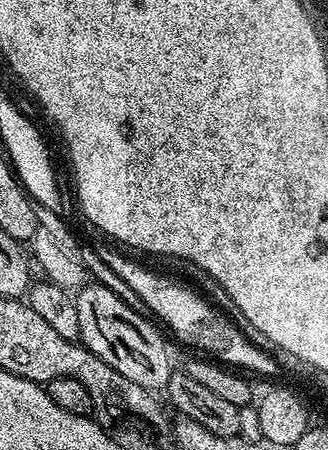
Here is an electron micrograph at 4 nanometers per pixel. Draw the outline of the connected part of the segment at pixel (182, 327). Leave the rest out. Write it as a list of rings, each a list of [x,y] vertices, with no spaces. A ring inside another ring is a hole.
[[[101,240],[101,243],[94,245],[93,250],[119,278],[132,287],[133,292],[145,302],[148,311],[152,315],[154,313],[185,345],[203,351],[200,353],[225,366],[248,373],[257,372],[271,376],[278,372],[279,366],[274,358],[253,345],[225,313],[211,306],[195,289],[149,270],[110,248],[113,247],[110,243],[105,243],[107,242]]]

